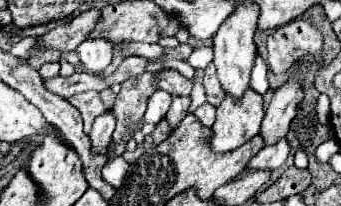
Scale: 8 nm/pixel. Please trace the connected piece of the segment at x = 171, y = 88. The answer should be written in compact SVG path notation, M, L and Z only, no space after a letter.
M164 68L158 72L154 86L158 90L164 90L168 94L178 94L178 96L188 96L192 90L192 82L188 78L184 78L180 72Z

